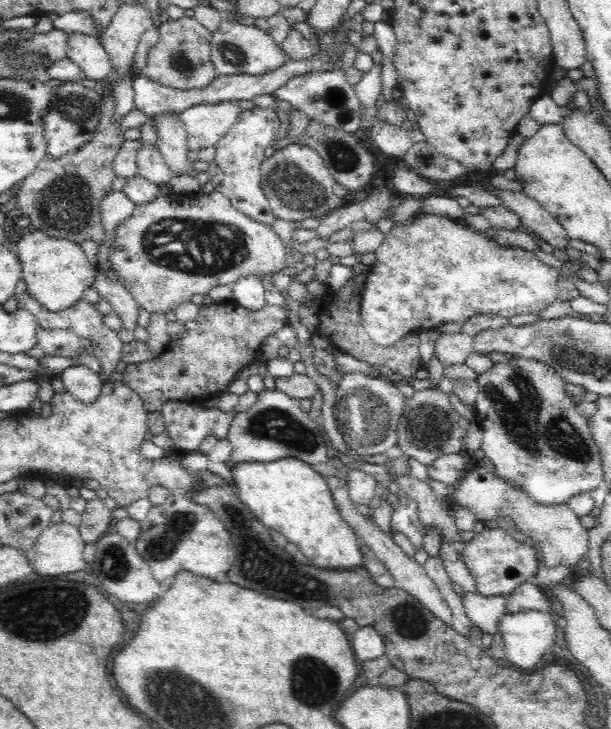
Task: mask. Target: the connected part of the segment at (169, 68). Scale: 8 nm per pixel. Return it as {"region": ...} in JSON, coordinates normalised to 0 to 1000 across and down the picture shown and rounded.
{"region":[[[301,19],[295,26],[264,32],[257,59],[245,66],[242,86],[229,96],[239,107],[291,123],[331,122],[354,106],[354,95],[344,81],[344,43],[316,22]]]}

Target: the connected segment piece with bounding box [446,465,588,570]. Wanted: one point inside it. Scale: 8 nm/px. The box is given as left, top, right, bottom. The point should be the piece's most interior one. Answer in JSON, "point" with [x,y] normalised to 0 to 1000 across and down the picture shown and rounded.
{"point":[910,726]}

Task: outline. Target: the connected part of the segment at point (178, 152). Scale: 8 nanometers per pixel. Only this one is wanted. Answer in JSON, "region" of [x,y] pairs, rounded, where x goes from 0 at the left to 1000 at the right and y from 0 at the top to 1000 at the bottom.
{"region":[[[268,151],[255,159],[249,159],[244,169],[255,178],[255,202],[278,229],[282,239],[290,243],[291,239],[308,236],[304,209],[308,209],[309,200],[306,199],[306,182],[298,171],[295,154]]]}

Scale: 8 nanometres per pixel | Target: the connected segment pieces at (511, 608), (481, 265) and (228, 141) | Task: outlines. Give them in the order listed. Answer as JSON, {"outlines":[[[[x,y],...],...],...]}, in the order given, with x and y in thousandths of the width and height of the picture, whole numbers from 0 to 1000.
{"outlines":[[[[854,798],[828,818],[828,840],[835,842],[854,837],[882,837],[897,841],[900,831],[903,831],[900,823],[874,798]]],[[[691,296],[691,299],[678,299],[671,307],[661,310],[645,310],[638,321],[632,321],[632,332],[615,343],[615,362],[606,368],[606,379],[599,384],[599,395],[592,399],[592,414],[588,417],[589,436],[594,446],[594,453],[602,458],[602,462],[622,475],[642,475],[646,469],[655,468],[664,458],[673,454],[704,453],[715,450],[732,442],[746,442],[756,444],[766,440],[776,431],[804,429],[833,438],[838,433],[856,431],[879,431],[913,412],[915,372],[890,359],[884,359],[876,354],[871,344],[841,339],[838,343],[831,340],[818,340],[809,329],[802,329],[792,318],[769,318],[766,313],[759,313],[756,307],[746,307],[743,302],[736,302],[727,296]]],[[[414,147],[398,151],[388,166],[350,199],[350,217],[342,222],[344,247],[352,261],[360,262],[393,292],[419,306],[442,310],[453,299],[442,285],[426,255],[426,222],[432,219],[432,206],[448,192],[458,165],[448,150]]]]}

